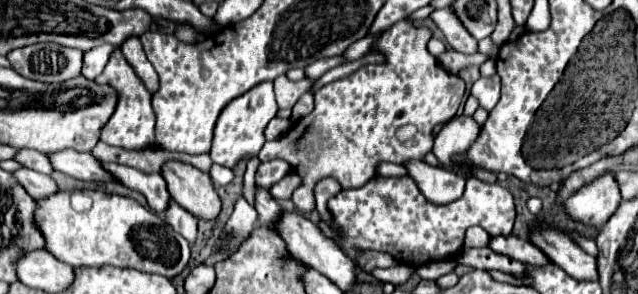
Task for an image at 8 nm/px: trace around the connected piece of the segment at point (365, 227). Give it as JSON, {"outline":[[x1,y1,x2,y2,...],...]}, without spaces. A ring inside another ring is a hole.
{"outline":[[379,175,375,177,375,181,369,181,369,185,339,191,335,197,329,199,327,209,333,215,335,223,343,229,343,239,337,239,325,223,319,223,319,227,327,233,327,237,345,247,347,255,353,257,353,247,379,249,389,253,397,263,409,265,413,269,431,263,429,259,459,257,465,243,465,231,473,225,479,225,493,237,497,237,509,235,515,221,513,195,497,183,489,185,473,177,467,181,467,189,457,202,433,205,425,201,411,177,399,179]]}

